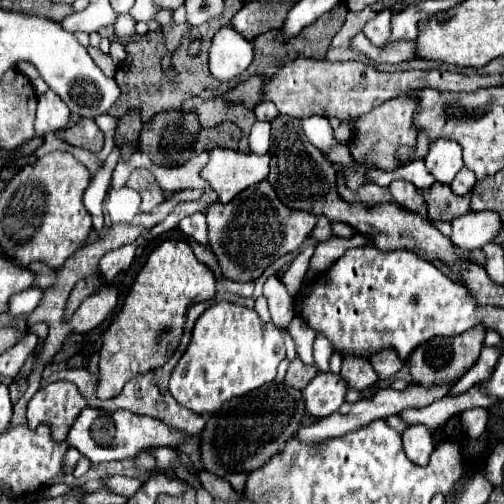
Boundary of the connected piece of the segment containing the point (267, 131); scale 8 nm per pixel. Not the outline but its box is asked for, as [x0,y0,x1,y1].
[249,121,271,155]

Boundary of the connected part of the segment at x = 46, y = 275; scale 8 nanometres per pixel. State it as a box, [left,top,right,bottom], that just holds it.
[29,263,57,289]

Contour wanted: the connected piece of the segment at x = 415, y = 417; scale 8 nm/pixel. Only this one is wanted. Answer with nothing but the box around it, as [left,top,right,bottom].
[399,389,497,429]

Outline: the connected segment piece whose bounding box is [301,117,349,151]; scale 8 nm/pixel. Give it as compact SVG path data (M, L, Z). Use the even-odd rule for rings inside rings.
M311 117L311 119L301 119L303 121L303 131L309 137L309 141L313 145L317 145L323 151L329 151L337 145L345 145L349 147L349 143L337 143L337 139L333 139L333 131L331 131L331 123L327 117Z

